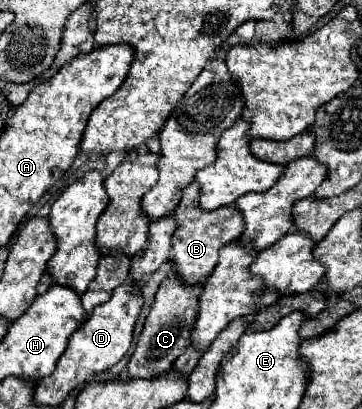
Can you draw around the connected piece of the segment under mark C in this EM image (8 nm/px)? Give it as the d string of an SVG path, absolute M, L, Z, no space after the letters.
M168 277L160 283L150 313L146 317L144 329L138 337L136 349L128 361L128 379L156 379L162 373L168 373L172 363L188 349L190 329L194 327L198 313L198 293L202 285L184 285L178 277Z

